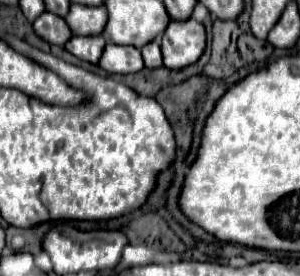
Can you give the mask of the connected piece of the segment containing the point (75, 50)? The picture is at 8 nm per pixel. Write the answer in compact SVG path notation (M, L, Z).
M101 34L97 36L71 36L71 40L65 44L65 50L73 56L97 64L105 48L105 38Z

